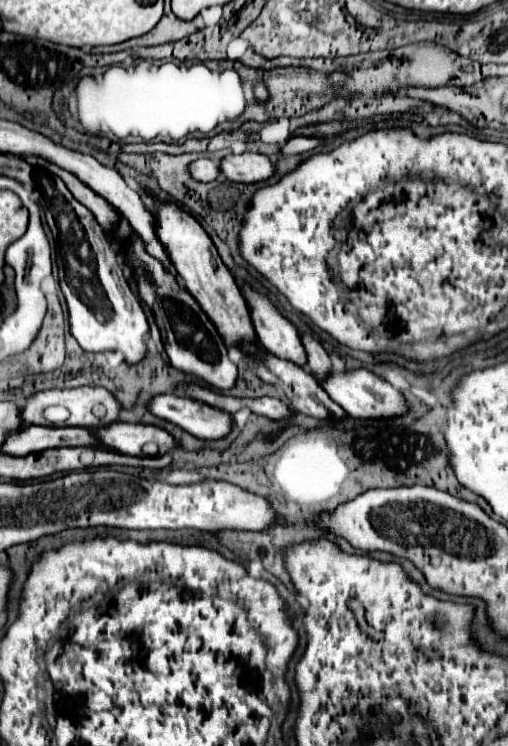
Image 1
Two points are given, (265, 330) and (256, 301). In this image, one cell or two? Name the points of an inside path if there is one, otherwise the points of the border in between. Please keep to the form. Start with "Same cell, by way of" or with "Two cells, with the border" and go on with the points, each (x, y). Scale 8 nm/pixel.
Same cell, by way of (273, 332)

